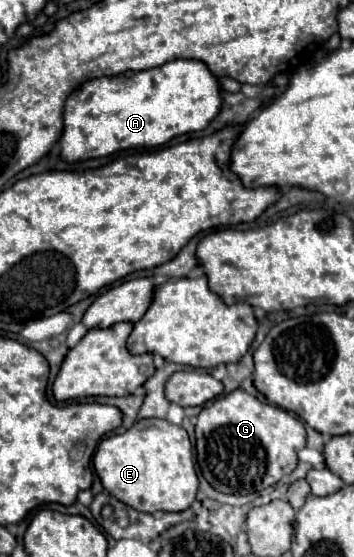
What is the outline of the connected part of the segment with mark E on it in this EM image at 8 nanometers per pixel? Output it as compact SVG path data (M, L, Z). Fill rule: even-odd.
M159 418L137 420L131 430L101 440L93 466L109 494L123 504L149 514L187 510L193 504L199 486L189 434L181 426Z

